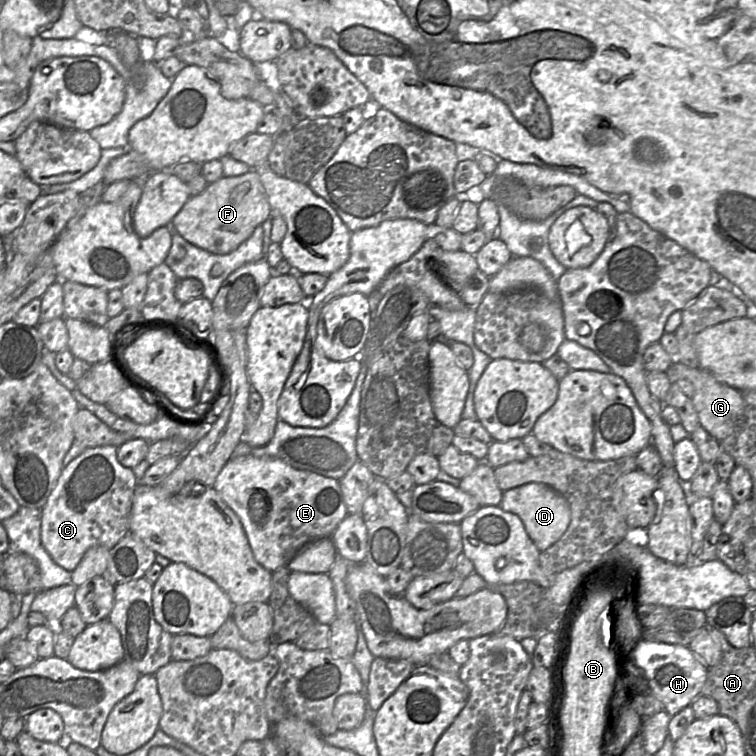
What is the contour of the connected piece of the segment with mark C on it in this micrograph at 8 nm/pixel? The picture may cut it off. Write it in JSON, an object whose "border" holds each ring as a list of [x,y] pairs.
{"border":[[[112,445],[86,448],[81,454],[79,454],[70,463],[63,467],[44,507],[41,509],[41,543],[53,561],[69,572],[72,572],[77,567],[85,552],[92,546],[103,546],[108,549],[112,549],[125,535],[130,533],[129,520],[132,500],[135,488],[139,482],[135,477],[132,468],[125,467],[118,461],[117,448],[118,447]]]}

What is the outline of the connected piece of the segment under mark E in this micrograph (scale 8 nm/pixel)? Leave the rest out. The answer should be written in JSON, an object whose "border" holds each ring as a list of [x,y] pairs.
{"border":[[[251,454],[231,458],[221,469],[212,487],[238,516],[255,560],[272,573],[286,567],[307,544],[331,538],[338,524],[348,515],[338,480],[294,468],[277,458],[255,457]]]}

